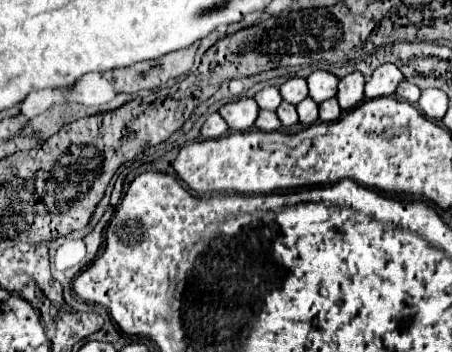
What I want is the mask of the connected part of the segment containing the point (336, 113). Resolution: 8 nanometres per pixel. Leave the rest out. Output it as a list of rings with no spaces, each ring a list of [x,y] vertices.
[[[336,97],[320,103],[320,121],[330,123],[330,121],[336,121],[340,115],[342,115],[342,109],[338,107],[338,99]]]

